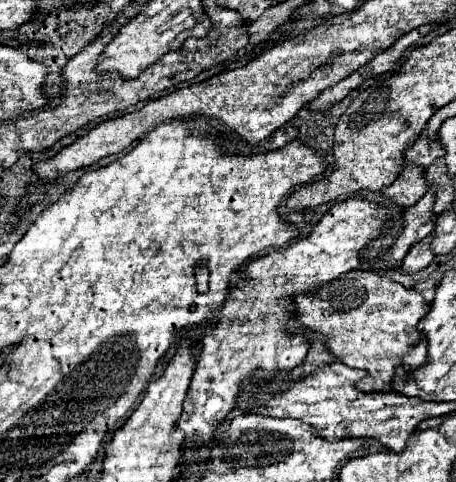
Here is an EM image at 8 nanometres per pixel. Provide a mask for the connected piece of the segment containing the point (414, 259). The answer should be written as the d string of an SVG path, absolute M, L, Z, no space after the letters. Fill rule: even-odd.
M431 236L419 240L417 244L411 246L411 250L407 252L407 256L403 258L403 270L407 274L415 274L419 270L423 270L425 266L429 266L433 260L433 252L431 252Z

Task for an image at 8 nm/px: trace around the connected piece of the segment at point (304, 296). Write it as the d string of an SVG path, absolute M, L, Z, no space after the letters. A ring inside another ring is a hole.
M351 270L333 282L311 292L293 294L293 318L299 326L325 336L327 352L351 368L367 372L357 388L363 392L391 390L393 374L401 366L413 370L425 364L425 342L417 332L417 322L429 312L423 296L375 272Z

